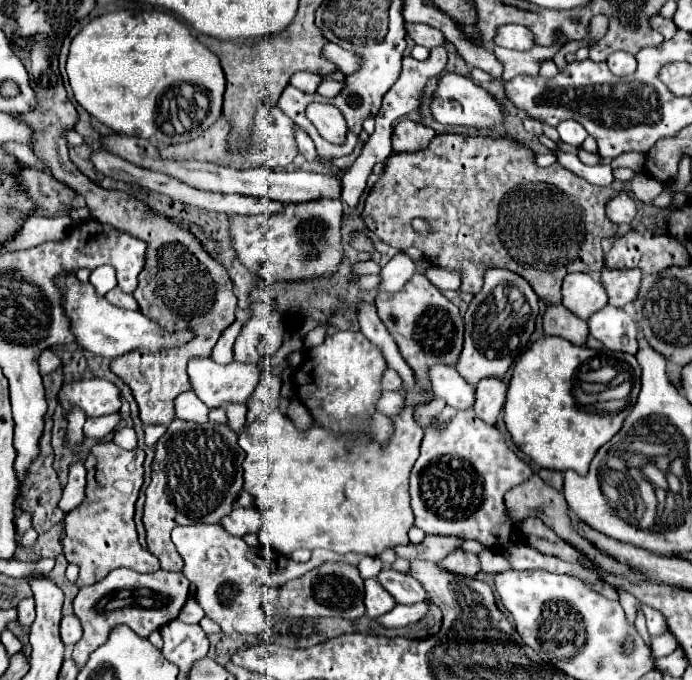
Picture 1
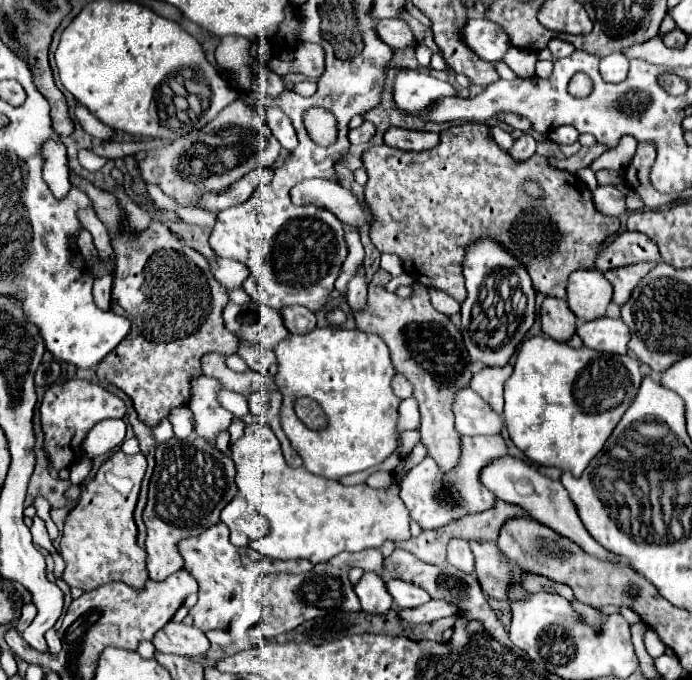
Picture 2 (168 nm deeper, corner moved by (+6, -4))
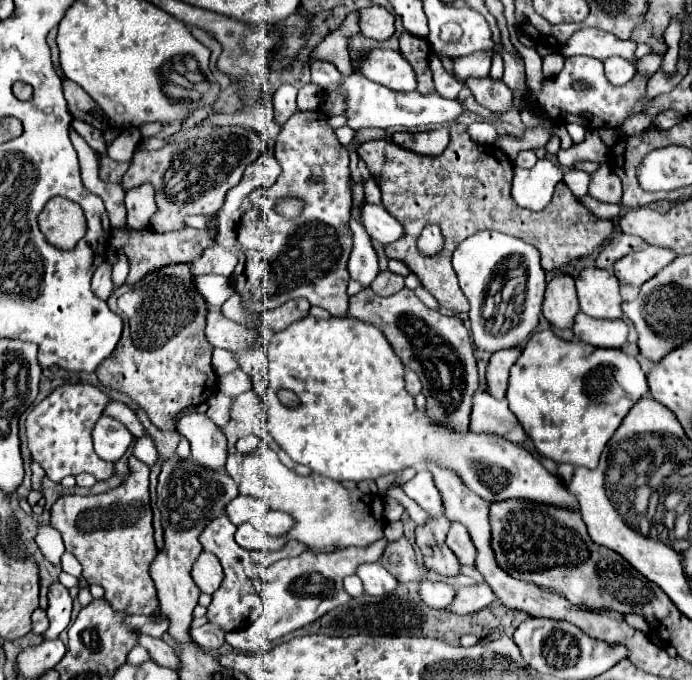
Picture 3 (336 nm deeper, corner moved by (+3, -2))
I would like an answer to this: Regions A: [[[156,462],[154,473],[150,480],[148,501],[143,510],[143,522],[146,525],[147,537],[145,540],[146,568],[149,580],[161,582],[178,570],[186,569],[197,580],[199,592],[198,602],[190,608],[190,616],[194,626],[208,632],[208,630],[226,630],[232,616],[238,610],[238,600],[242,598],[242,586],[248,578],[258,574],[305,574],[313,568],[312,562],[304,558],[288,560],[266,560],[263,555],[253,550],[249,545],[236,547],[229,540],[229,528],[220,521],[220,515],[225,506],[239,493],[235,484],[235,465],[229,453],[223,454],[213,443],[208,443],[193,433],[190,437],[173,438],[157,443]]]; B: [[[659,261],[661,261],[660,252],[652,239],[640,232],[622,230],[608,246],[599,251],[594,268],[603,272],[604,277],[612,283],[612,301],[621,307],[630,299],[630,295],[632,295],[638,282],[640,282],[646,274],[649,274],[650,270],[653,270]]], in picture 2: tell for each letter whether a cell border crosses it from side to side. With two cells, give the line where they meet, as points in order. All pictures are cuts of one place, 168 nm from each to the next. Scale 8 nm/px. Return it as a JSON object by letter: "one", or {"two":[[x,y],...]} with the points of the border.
{"A":{"two":[[219,521],[200,533],[185,537],[177,545],[183,560],[183,568]]},"B":{"two":[[656,263],[654,261],[640,261],[629,265],[612,267],[603,272]]}}

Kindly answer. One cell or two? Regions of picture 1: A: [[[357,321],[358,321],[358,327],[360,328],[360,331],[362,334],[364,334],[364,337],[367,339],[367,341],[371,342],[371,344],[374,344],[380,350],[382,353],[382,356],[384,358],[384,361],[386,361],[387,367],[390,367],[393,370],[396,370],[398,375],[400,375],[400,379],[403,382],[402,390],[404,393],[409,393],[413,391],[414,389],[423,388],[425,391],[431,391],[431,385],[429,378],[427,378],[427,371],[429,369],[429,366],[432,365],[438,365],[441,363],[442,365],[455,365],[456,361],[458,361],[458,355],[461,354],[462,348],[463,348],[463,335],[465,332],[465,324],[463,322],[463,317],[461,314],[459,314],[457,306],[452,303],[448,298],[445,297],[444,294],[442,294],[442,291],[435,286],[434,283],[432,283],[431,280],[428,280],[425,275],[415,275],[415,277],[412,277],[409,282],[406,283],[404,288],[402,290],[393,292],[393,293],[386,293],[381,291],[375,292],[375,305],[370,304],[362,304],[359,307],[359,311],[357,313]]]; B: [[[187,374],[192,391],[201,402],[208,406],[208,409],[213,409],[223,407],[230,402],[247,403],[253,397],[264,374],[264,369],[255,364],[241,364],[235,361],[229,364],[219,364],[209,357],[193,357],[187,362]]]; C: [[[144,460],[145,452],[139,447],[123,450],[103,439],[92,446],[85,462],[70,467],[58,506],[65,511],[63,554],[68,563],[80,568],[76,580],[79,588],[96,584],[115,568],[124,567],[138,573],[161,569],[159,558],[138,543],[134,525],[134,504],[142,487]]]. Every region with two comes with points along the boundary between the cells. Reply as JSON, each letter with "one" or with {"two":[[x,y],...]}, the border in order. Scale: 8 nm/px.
{"A":{"two":[[375,304],[379,319],[394,340],[399,353],[413,371],[418,387]]},"B":"one","C":{"two":[[83,462],[86,470],[84,499],[74,509],[65,513]]}}

